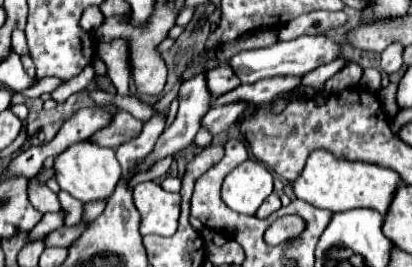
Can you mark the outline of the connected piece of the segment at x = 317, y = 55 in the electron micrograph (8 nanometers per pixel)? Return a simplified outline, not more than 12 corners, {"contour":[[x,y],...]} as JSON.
{"contour":[[300,36],[228,60],[242,84],[298,76],[340,58],[328,36]]}

